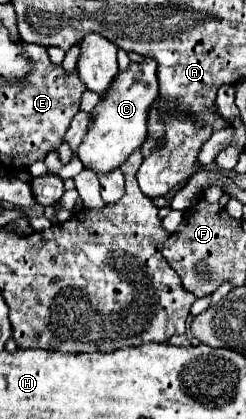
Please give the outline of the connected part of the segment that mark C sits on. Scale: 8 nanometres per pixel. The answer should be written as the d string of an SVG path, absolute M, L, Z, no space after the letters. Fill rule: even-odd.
M145 58L143 64L131 64L129 70L119 72L115 82L111 82L111 90L107 98L103 98L95 110L91 112L91 128L87 130L77 156L83 168L93 170L97 174L109 174L117 170L127 156L137 150L147 138L147 110L159 92L157 84L157 66L151 58ZM111 124L111 126L101 126Z

